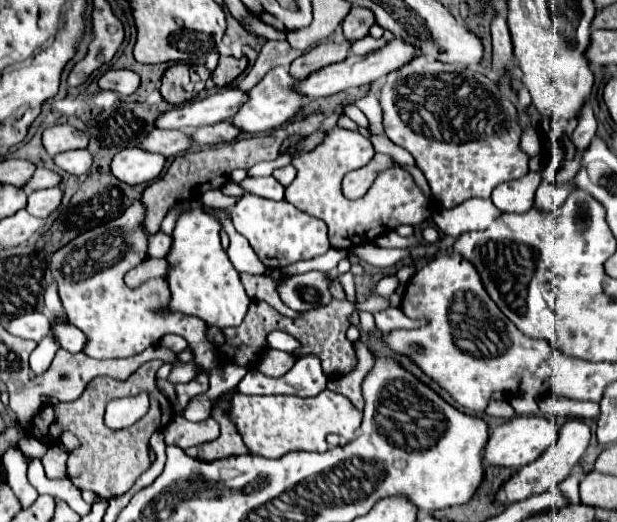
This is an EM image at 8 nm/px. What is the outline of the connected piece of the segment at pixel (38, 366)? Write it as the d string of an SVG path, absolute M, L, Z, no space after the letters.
M46 335L38 347L32 351L30 355L30 369L34 375L42 375L46 373L46 369L50 367L50 361L54 359L54 353L58 351L58 345L54 345L54 337Z

